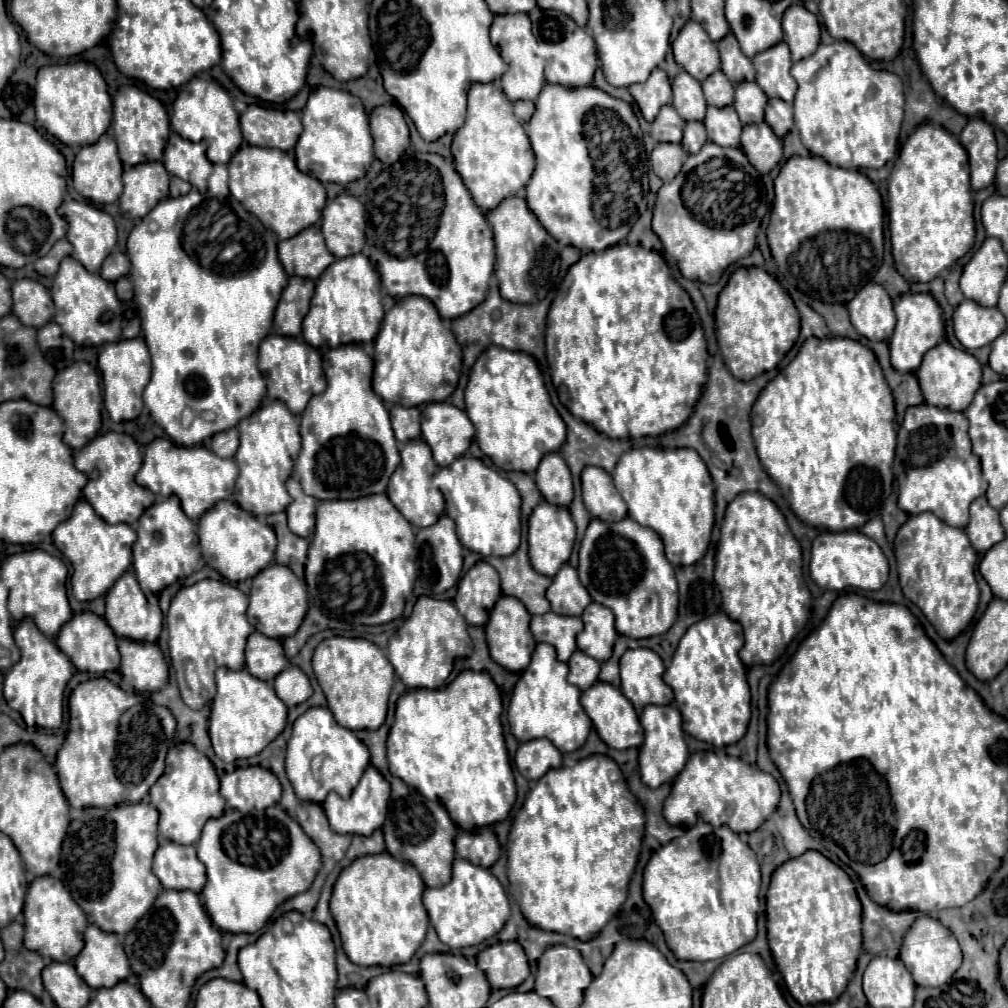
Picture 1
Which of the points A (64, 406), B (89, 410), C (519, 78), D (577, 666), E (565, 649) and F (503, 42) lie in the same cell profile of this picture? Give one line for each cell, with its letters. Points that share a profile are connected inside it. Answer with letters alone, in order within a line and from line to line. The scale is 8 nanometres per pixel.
A B
C F
D
E

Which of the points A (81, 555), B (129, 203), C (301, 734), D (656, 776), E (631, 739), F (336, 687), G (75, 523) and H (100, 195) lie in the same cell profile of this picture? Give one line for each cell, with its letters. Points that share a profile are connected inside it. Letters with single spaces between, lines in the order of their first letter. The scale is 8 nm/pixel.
A G
B
C
D
E
F
H

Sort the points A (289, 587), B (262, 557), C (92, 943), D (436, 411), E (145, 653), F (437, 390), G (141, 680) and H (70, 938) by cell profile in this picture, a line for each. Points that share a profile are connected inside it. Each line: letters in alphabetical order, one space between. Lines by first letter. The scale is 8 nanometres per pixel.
A
B
C
D
E G
F
H

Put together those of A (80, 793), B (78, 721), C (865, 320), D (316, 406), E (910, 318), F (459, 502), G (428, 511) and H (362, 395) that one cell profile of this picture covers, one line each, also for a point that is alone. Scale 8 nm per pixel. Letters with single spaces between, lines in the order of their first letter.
A B
C
D H
E
F
G

